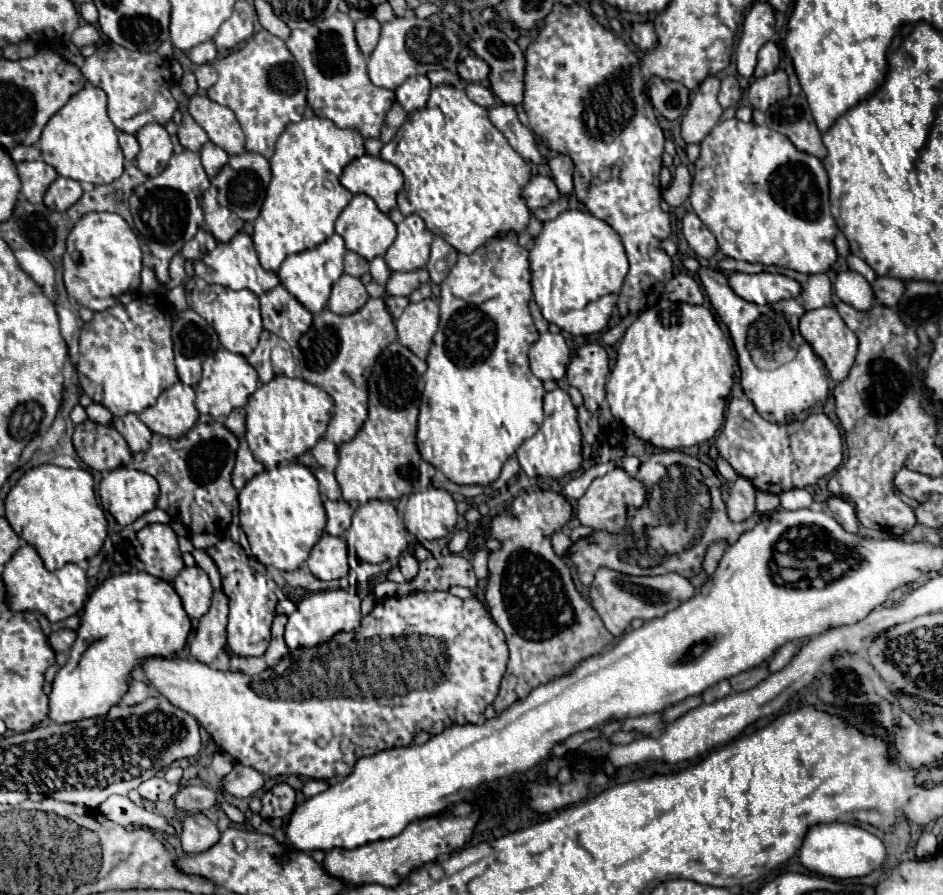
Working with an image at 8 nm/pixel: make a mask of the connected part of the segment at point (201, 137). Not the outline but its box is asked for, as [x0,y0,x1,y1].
[177,114,209,152]

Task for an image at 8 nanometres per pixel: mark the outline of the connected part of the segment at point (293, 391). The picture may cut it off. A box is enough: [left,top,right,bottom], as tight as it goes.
[244,376,333,466]

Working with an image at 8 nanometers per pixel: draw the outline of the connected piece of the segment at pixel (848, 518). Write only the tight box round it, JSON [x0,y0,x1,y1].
[829,496,859,534]

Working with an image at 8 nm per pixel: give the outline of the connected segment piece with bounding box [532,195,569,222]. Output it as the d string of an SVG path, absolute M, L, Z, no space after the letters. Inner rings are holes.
M569 195L561 197L564 199L559 199L552 202L549 206L537 209L533 211L533 215L541 222L546 222L555 219L561 212L565 211L568 207Z

